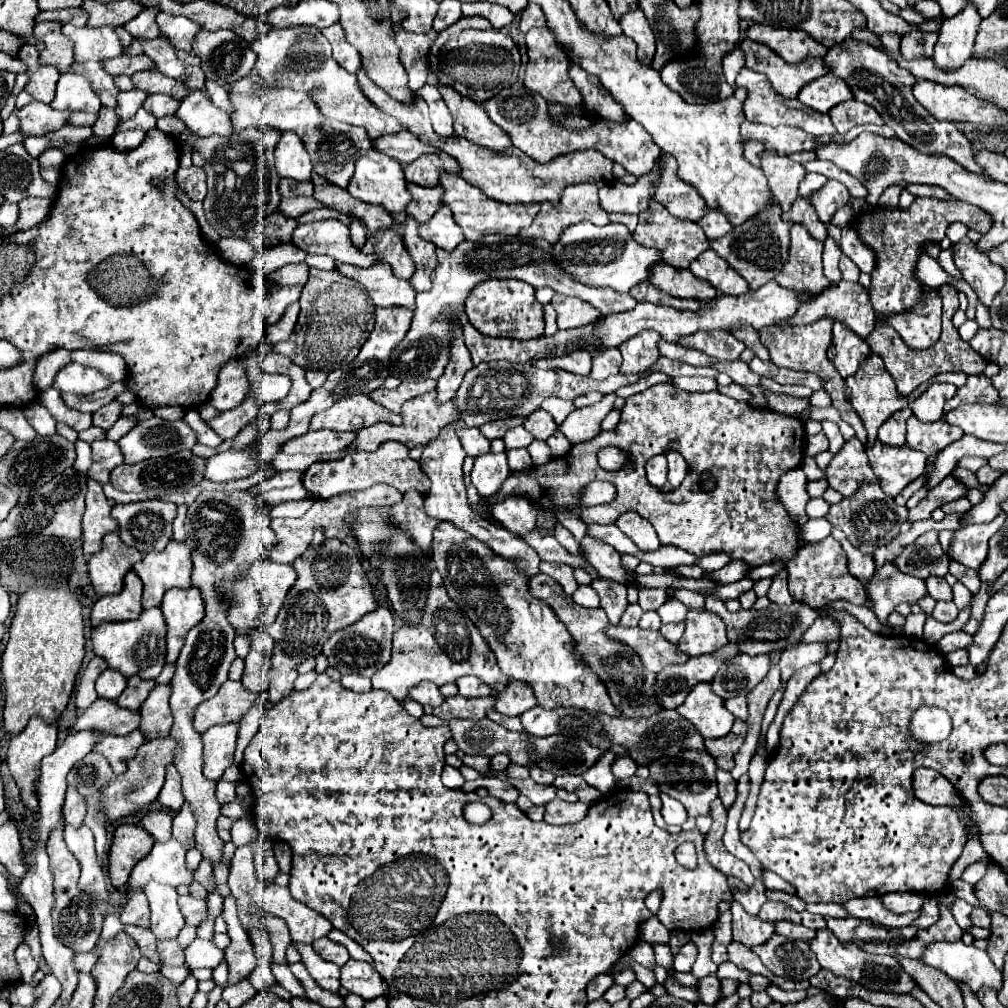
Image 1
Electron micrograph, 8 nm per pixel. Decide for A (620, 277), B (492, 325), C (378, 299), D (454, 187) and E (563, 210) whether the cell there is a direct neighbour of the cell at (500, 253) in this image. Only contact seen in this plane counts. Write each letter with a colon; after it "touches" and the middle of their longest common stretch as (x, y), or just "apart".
A: touches (579, 281)
B: touches (498, 279)
C: touches (415, 302)
D: touches (491, 234)
E: touches (536, 237)

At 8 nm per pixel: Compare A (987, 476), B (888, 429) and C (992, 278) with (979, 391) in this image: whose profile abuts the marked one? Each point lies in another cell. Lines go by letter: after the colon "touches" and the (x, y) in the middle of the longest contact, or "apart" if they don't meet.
A: apart
B: apart
C: apart

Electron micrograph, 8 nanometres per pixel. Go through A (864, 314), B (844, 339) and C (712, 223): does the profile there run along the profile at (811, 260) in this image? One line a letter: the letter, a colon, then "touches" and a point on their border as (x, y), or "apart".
A: touches (817, 295)
B: apart
C: apart

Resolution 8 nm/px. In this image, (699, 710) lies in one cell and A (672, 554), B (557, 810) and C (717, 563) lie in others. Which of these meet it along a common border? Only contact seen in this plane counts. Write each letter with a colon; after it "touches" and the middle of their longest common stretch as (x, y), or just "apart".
A: apart
B: apart
C: apart

